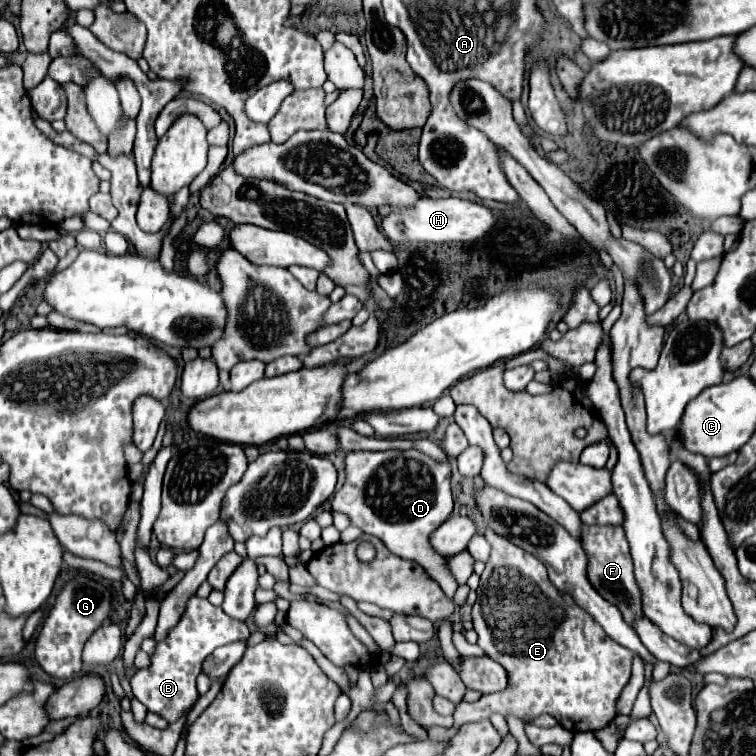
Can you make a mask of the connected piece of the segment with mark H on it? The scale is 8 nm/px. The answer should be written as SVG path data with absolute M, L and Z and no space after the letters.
M421 198L415 206L407 210L391 212L381 220L381 230L391 242L469 242L483 238L493 226L497 218L493 212L477 202L463 198Z

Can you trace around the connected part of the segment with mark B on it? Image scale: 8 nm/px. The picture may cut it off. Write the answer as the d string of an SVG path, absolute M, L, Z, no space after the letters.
M193 594L183 612L183 620L177 622L171 632L157 642L155 652L149 656L151 666L137 670L137 674L131 678L131 690L133 696L147 706L149 712L161 714L165 720L175 722L185 708L193 706L197 702L197 686L195 680L201 672L203 660L219 646L231 644L235 640L247 640L249 628L245 622L239 622L223 612L221 606L213 606L209 600L199 598Z

